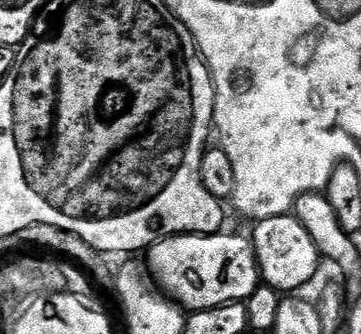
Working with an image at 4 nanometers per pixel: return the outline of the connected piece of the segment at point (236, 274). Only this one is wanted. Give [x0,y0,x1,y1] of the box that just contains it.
[147,232,262,312]

